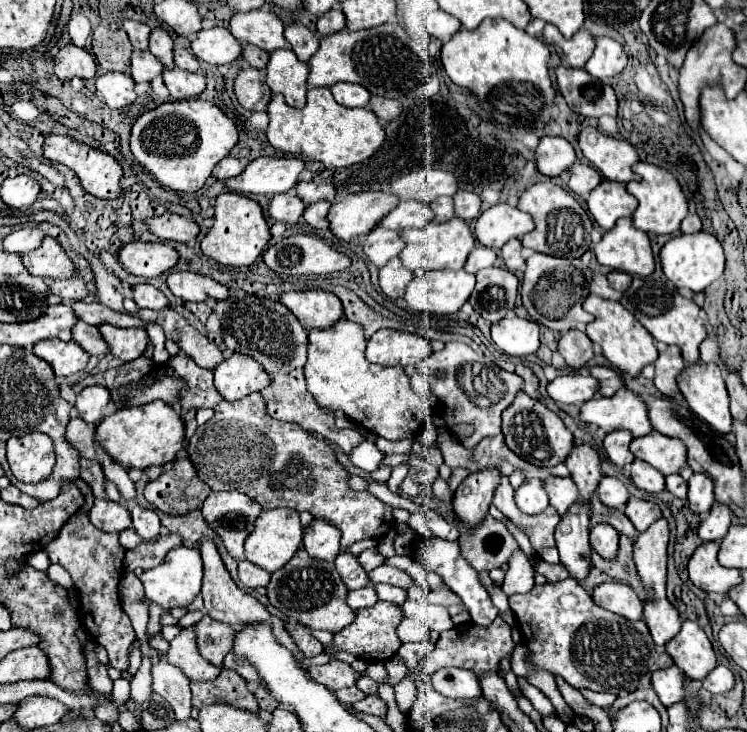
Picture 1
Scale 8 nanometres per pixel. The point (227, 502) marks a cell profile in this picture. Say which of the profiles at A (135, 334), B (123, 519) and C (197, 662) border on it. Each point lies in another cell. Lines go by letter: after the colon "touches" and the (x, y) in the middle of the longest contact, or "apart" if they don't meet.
A: apart
B: apart
C: apart

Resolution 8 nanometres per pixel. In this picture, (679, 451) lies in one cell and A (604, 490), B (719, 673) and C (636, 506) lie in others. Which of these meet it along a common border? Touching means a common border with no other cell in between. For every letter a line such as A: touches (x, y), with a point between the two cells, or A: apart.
A: apart
B: apart
C: apart

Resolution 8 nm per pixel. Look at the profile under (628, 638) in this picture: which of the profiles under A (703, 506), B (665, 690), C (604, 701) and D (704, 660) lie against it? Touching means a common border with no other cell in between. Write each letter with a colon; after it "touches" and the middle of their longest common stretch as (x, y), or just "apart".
A: apart
B: touches (658, 670)
C: touches (599, 691)
D: touches (669, 655)

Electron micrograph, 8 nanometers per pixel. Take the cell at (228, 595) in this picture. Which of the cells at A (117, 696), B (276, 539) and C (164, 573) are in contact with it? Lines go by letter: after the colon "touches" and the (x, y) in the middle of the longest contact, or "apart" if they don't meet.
A: apart
B: apart
C: touches (202, 569)

